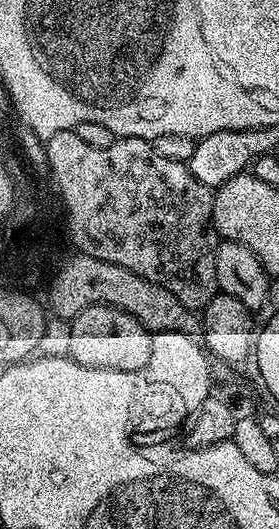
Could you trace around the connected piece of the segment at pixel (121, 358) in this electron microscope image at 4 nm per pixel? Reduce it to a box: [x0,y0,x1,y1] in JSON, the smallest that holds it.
[66,304,152,373]

